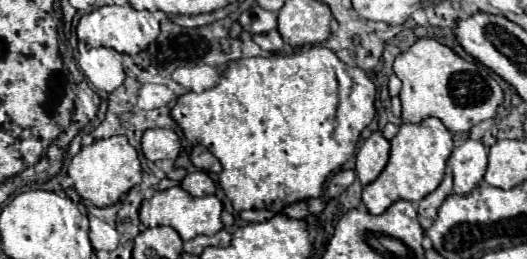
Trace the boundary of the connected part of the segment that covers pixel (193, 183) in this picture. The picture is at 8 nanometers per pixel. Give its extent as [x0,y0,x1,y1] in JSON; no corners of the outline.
[180,170,216,196]

